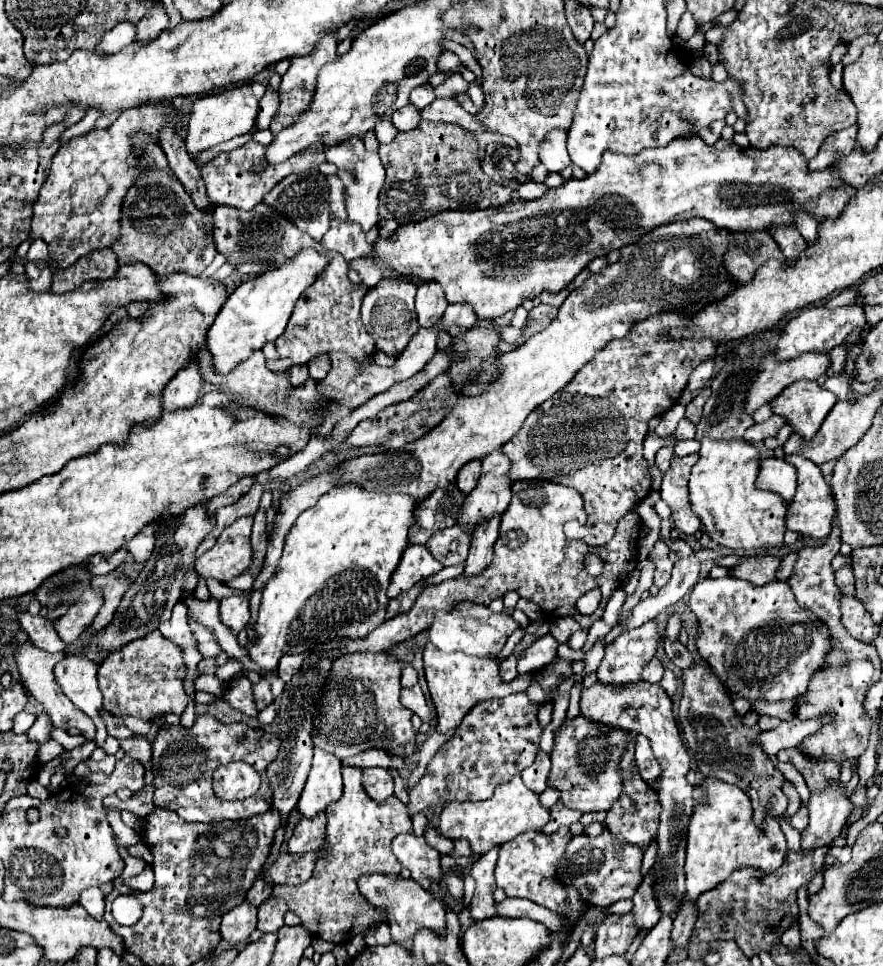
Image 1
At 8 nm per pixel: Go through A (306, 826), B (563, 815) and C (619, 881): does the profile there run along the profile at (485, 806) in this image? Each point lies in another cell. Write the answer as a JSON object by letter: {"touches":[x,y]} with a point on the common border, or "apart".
{"A":"apart","B":{"touches":[547,822]},"C":"apart"}

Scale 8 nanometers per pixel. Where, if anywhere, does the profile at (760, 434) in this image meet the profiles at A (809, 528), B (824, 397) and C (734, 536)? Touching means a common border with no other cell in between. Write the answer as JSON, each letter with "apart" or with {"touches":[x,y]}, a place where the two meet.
{"A":"apart","B":{"touches":[782,418]},"C":{"touches":[748,441]}}

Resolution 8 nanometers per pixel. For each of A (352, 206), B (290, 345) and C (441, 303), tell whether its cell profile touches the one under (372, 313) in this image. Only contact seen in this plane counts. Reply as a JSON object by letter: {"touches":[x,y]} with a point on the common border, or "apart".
{"A":"apart","B":{"touches":[364,323]},"C":{"touches":[414,305]}}

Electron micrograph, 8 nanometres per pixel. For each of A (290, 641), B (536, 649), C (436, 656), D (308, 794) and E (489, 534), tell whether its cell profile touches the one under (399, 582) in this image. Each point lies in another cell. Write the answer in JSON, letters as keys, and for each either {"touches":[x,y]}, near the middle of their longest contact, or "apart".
{"A":{"touches":[393,572]},"B":"apart","C":"apart","D":"apart","E":"apart"}

